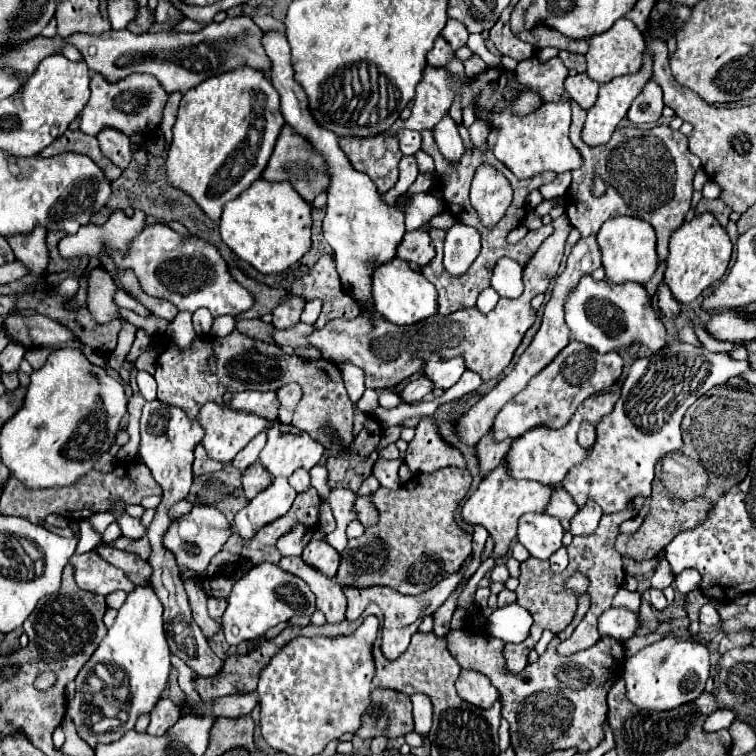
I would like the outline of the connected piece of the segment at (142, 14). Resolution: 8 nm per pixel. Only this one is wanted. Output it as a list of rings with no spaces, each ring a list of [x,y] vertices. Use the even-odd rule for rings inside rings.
[[[139,8],[137,14],[135,14],[135,20],[131,20],[131,26],[127,26],[127,28],[129,28],[133,34],[141,34],[141,32],[147,32],[147,30],[149,30],[149,26],[151,26],[153,20],[155,20],[155,18],[149,14],[147,8]]]

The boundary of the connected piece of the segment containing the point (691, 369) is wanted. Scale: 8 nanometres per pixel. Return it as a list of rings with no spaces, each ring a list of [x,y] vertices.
[[[669,344],[663,350],[637,358],[621,382],[621,396],[613,408],[611,414],[607,414],[601,424],[597,426],[597,442],[591,450],[591,456],[583,460],[583,464],[577,464],[571,468],[563,480],[563,488],[573,496],[577,506],[583,506],[587,498],[593,498],[605,514],[619,512],[627,506],[629,500],[637,496],[651,496],[651,480],[653,470],[659,458],[663,458],[669,452],[675,452],[681,448],[681,418],[685,410],[703,396],[709,388],[725,384],[729,378],[739,376],[749,370],[749,362],[731,360],[725,352],[707,352],[705,348],[697,348],[691,344]]]

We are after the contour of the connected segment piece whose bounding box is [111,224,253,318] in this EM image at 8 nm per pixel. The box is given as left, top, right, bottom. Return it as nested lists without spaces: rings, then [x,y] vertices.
[[[147,226],[141,236],[131,240],[127,252],[111,252],[111,258],[119,270],[135,272],[143,292],[167,300],[179,310],[195,312],[197,308],[207,308],[217,318],[223,314],[237,316],[253,306],[253,296],[231,278],[227,262],[215,246],[195,236],[183,238],[169,226]]]

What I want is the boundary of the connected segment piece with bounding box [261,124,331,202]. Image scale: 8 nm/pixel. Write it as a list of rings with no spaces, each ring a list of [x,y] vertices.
[[[289,124],[283,126],[283,130],[277,138],[275,150],[269,158],[269,164],[267,164],[267,168],[263,170],[261,176],[271,180],[271,182],[281,182],[281,180],[289,182],[303,196],[303,200],[307,200],[307,202],[313,202],[317,194],[327,192],[329,180],[331,180],[329,178],[331,174],[327,172],[327,164],[325,164],[323,156],[311,146],[311,142],[307,138],[303,138],[299,132],[295,132]]]

